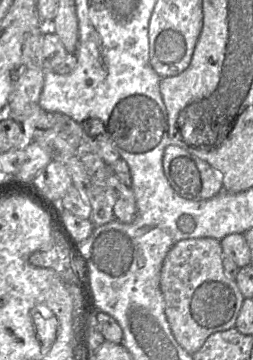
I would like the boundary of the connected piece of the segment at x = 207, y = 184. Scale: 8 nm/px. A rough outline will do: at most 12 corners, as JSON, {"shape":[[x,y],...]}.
{"shape":[[177,145],[162,163],[185,199],[207,200],[223,190],[213,167]]}

